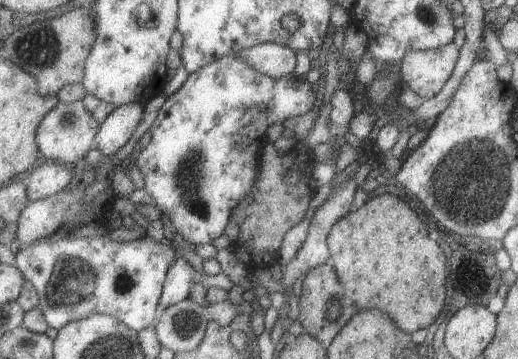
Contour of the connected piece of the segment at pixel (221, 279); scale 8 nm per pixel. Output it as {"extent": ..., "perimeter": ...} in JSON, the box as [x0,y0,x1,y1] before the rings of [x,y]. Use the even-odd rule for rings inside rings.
{"extent":[160,255,234,312],"perimeter":[[[178,255],[167,272],[160,312],[163,312],[166,307],[188,299],[194,284],[198,283],[202,284],[206,289],[210,288],[210,286],[223,288],[227,291],[230,288],[234,288],[234,282],[226,274],[211,275],[204,272],[204,270],[203,272],[198,272],[183,255]]]}

